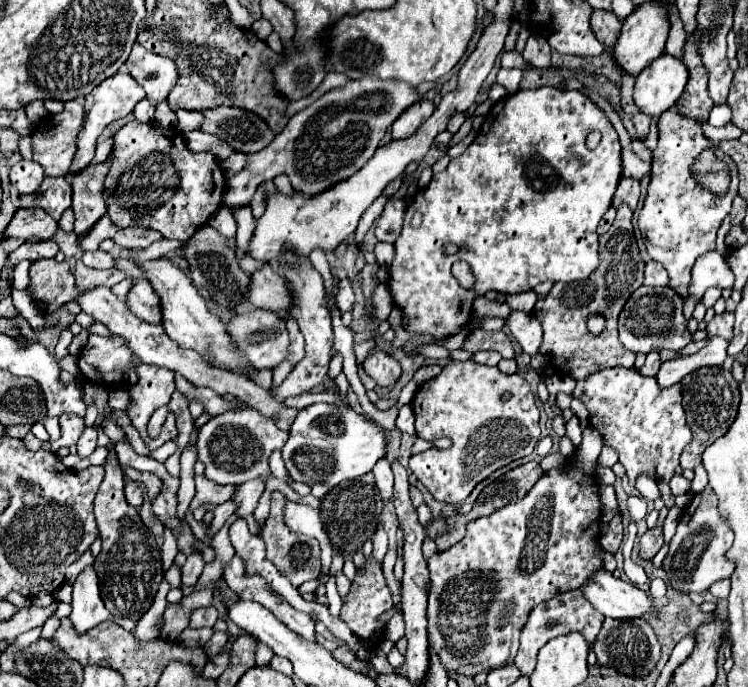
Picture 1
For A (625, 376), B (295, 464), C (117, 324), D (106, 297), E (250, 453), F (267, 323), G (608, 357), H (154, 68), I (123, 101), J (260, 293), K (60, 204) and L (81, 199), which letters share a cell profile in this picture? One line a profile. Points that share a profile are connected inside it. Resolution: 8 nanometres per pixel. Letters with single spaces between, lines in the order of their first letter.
A
B
C D
E
F
G
H
I
J
K
L

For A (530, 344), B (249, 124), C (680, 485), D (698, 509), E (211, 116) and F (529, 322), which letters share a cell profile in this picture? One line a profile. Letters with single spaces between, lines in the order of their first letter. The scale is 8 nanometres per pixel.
A F
B E
C
D

